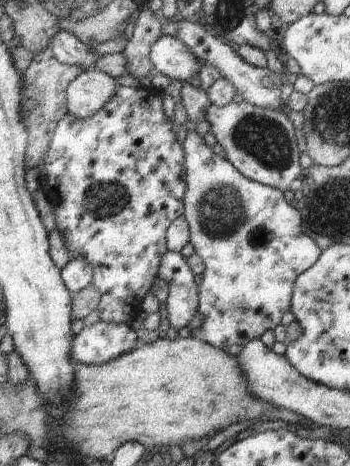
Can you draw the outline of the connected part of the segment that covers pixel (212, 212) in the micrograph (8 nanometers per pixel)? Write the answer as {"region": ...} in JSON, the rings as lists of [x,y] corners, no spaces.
{"region":[[[187,120],[187,137],[183,142],[187,171],[184,217],[190,225],[191,244],[204,261],[203,280],[199,285],[200,307],[188,325],[191,337],[206,341],[218,349],[246,345],[259,339],[268,329],[280,324],[280,317],[290,309],[290,298],[296,277],[314,265],[321,249],[302,233],[301,215],[296,202],[284,200],[282,192],[246,178],[226,158],[214,154],[204,136],[196,131],[196,121]]]}

